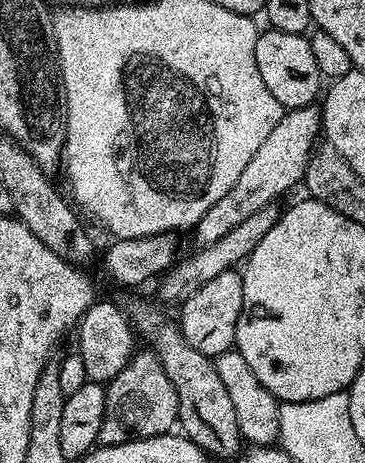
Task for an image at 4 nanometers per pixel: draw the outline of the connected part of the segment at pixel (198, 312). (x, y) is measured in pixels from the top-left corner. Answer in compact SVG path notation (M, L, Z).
M239 270L223 271L218 277L210 277L206 285L199 287L193 295L179 304L178 326L184 339L198 349L198 353L213 357L233 350L236 345L238 317L242 313L242 281Z

